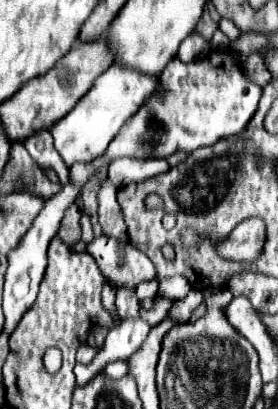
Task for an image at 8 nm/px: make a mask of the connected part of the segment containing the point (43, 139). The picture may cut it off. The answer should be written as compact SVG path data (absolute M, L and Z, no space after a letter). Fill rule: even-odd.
M36 131L34 135L26 137L24 139L24 147L28 149L30 157L38 163L38 167L42 167L42 169L54 169L60 175L60 183L62 185L68 183L70 171L64 165L62 157L56 153L50 131Z

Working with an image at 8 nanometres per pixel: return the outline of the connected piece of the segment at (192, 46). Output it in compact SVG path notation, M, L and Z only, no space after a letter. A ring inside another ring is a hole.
M192 33L190 37L186 37L178 49L178 57L180 61L184 63L190 63L190 61L196 61L196 57L200 57L206 49L208 49L208 41L200 35L200 33Z

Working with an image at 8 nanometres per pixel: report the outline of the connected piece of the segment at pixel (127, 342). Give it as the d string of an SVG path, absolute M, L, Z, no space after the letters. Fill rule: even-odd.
M128 319L122 321L122 325L110 329L106 336L106 343L92 362L88 365L76 365L74 375L78 385L86 385L94 373L98 373L107 363L128 359L134 351L140 349L146 335L150 331L150 325L142 319Z

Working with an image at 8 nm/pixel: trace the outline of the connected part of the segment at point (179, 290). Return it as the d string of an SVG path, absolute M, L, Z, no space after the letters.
M166 277L160 281L160 295L168 299L184 299L192 285L188 283L186 277Z

